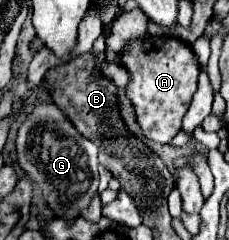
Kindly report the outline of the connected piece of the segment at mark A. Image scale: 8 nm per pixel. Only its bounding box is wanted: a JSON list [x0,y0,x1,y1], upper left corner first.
[123,38,199,144]

